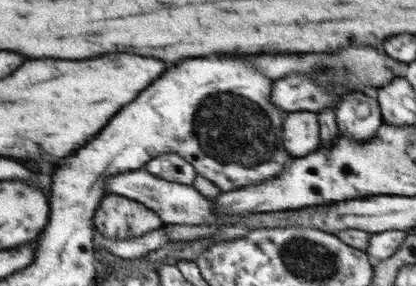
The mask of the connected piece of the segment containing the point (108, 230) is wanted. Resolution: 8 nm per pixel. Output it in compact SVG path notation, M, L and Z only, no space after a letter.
M113 193L103 195L102 204L94 214L94 226L97 228L97 232L111 239L135 239L147 232L154 231L155 228L160 228L162 225L159 215L147 208L146 205Z

